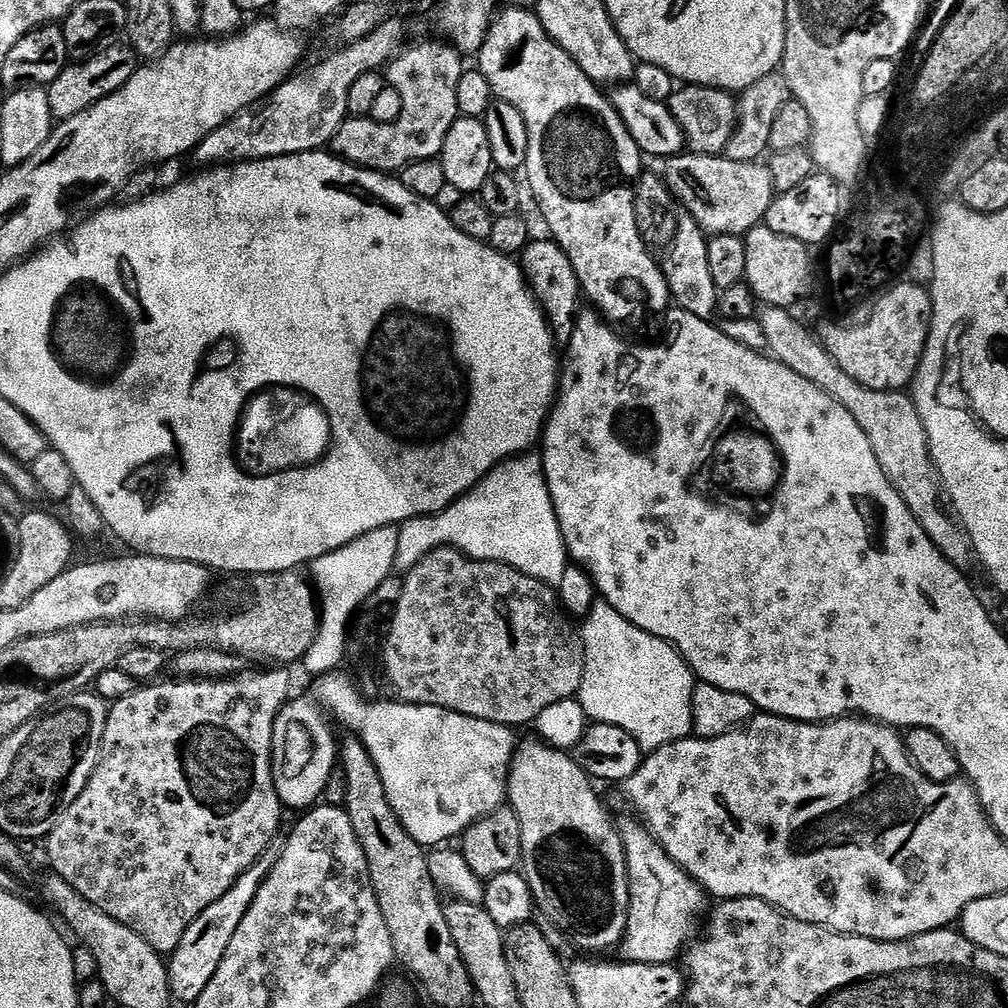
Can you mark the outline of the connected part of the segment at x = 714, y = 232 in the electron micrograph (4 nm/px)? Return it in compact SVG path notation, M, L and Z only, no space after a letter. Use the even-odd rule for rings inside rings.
M689 151L687 154L669 156L663 166L663 181L675 203L680 208L684 207L683 211L698 222L708 238L745 237L752 228L765 223L765 216L778 195L772 181L772 171L764 162L734 162L723 154L701 156L698 152Z

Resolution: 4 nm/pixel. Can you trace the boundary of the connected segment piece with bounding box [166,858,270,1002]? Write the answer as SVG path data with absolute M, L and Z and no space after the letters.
M261 858L250 866L250 870L246 870L236 879L234 886L230 886L230 890L226 890L226 894L222 894L218 902L206 906L206 910L202 910L202 914L198 914L198 918L194 918L194 922L186 926L182 942L178 942L178 946L166 960L171 995L177 1001L180 999L194 1002L200 997L202 990L206 990L210 978L214 978L214 970L218 970L222 963L222 954L226 954L226 946L230 946L230 938L234 938L234 930L242 926L242 918L246 918L250 902L254 902L262 882L268 876L269 867L269 861Z

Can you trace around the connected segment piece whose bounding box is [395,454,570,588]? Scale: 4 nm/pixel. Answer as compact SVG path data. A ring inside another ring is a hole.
M521 454L499 464L489 476L483 476L464 496L459 496L451 506L435 516L419 516L407 520L399 529L398 550L395 554L395 569L406 574L426 554L442 547L454 548L472 560L494 561L506 564L518 571L558 588L565 571L570 567L570 557L561 536L554 502L550 498L548 483L544 477L543 455Z

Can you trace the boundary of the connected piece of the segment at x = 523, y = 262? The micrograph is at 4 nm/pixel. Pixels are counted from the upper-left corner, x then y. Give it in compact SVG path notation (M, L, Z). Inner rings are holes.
M536 238L519 254L518 263L524 269L524 278L528 282L528 287L532 289L532 295L548 318L553 337L560 342L568 341L576 328L576 317L582 308L580 279L578 274L574 274L574 266L570 266L570 258L566 258L566 254L557 246L555 240Z

